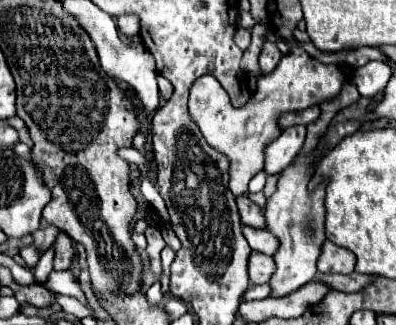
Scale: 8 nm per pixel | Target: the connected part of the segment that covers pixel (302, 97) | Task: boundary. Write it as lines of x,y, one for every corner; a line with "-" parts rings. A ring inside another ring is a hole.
287,42
289,54
281,58
271,74
257,78
257,90
243,108
233,108
227,92
213,76
201,76
193,82
189,90
189,112
199,124
205,140
219,148
231,160
231,180
229,188
235,196
247,192
249,180
263,170
263,148
281,134
279,118
285,112
297,112
325,100
339,96
343,84
347,82
345,64
323,64
311,58
299,42

